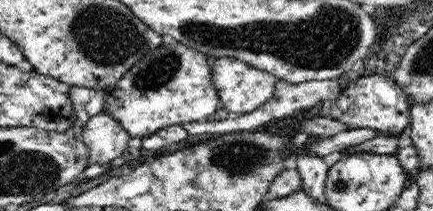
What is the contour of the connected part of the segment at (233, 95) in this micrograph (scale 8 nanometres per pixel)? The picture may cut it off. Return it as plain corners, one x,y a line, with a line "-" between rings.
233,58
211,59
210,65
212,84
220,98
221,107
226,109
230,115
252,113
273,98
277,78
272,73
254,69
254,67

